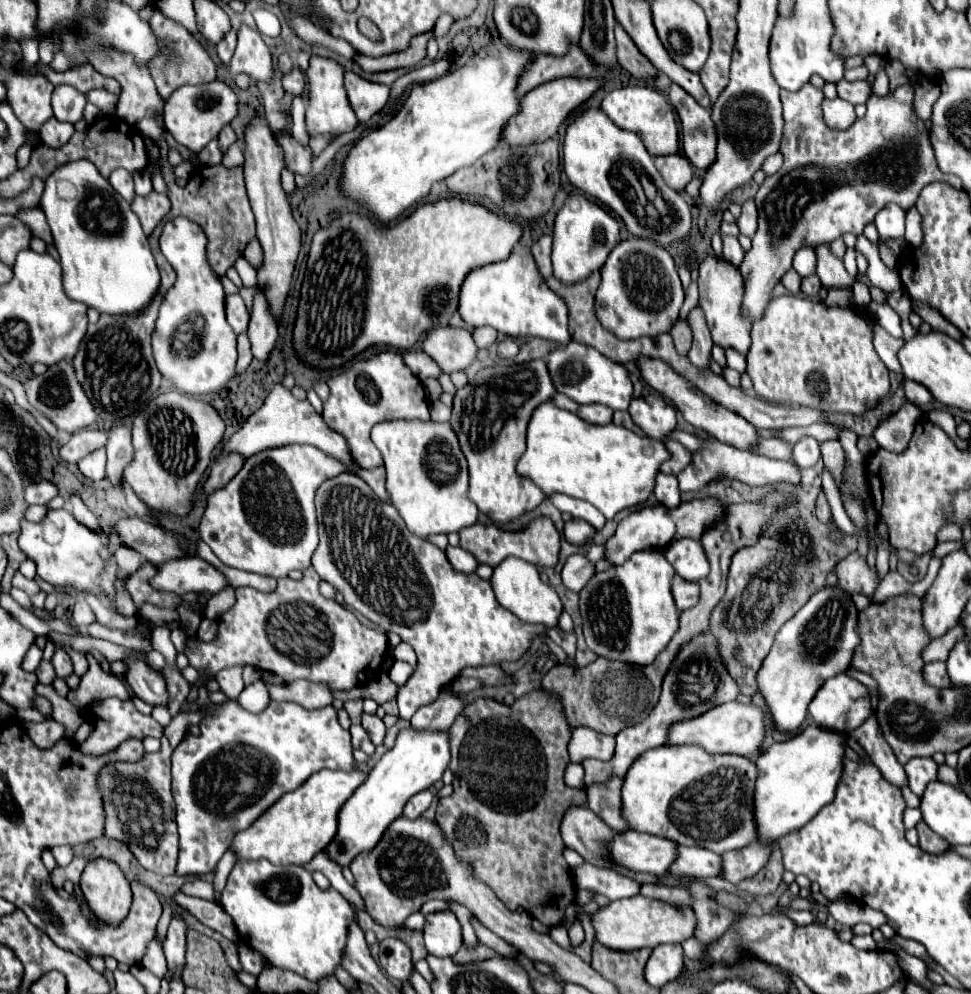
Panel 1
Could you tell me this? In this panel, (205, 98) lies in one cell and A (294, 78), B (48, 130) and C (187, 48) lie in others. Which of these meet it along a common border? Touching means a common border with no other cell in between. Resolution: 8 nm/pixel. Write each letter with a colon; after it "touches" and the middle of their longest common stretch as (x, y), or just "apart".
A: apart
B: apart
C: touches (189, 84)

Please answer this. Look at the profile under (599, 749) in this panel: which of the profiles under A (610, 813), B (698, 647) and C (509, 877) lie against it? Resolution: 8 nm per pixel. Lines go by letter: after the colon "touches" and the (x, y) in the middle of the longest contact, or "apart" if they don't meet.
A: apart
B: touches (602, 760)
C: touches (568, 744)

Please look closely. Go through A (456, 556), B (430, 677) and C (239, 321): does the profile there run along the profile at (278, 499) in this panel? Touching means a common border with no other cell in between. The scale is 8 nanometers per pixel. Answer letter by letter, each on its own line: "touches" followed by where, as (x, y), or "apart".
A: apart
B: touches (316, 514)
C: apart

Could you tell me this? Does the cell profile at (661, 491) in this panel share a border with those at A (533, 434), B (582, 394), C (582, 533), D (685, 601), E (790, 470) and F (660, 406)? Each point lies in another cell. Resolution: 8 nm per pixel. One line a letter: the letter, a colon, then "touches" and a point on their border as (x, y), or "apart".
A: touches (654, 482)
B: apart
C: apart
D: apart
E: touches (678, 484)
F: apart

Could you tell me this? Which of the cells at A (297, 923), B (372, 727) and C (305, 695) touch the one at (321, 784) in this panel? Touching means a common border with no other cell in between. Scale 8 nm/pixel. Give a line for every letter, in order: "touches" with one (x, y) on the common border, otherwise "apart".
A: touches (272, 862)
B: apart
C: apart

